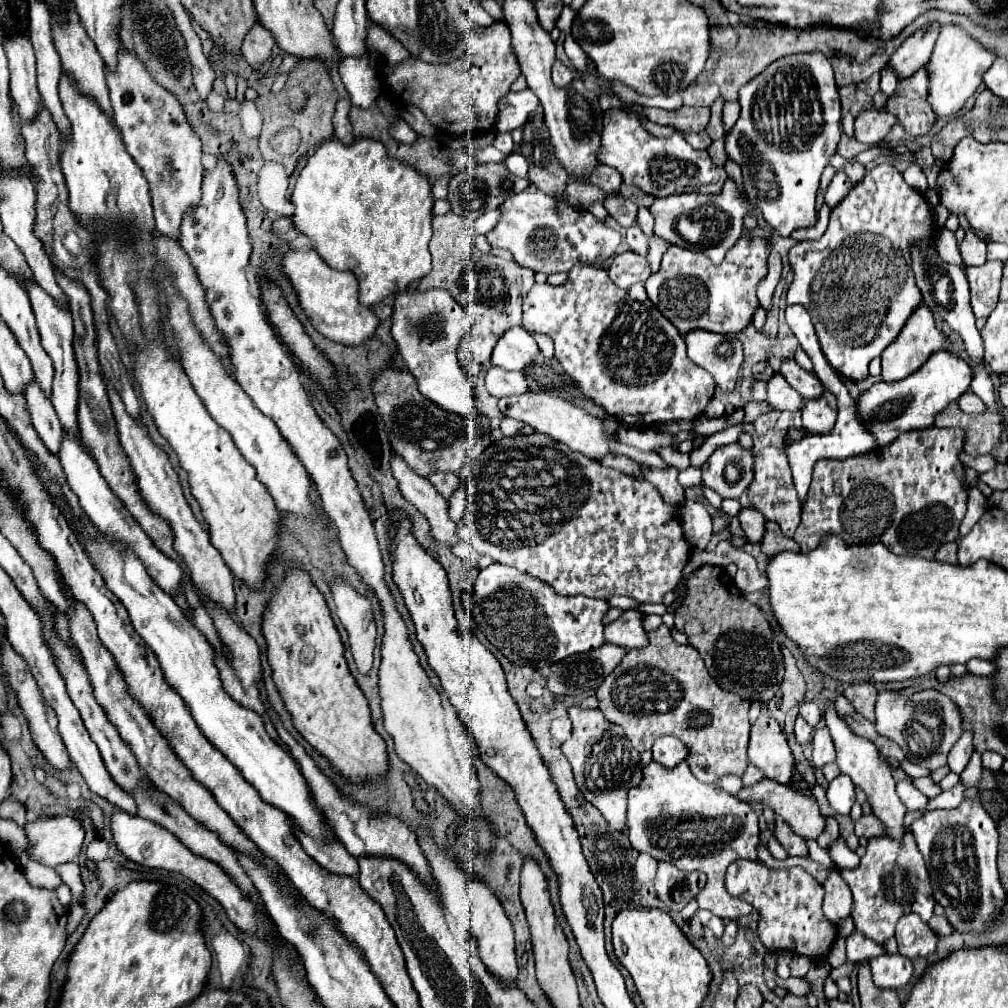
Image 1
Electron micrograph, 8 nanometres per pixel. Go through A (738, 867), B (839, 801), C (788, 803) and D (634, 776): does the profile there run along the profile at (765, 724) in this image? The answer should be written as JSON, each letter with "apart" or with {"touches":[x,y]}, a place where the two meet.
{"A":"apart","B":"apart","C":{"touches":[778,782]},"D":"apart"}

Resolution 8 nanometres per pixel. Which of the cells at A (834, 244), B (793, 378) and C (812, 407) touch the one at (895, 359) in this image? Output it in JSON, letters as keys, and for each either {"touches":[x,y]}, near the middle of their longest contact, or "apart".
{"A":{"touches":[901,329]},"B":"apart","C":"apart"}

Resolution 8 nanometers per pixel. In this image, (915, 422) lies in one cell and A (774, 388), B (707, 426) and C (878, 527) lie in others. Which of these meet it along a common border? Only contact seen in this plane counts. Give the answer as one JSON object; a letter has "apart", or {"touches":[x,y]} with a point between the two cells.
{"A":"apart","B":"apart","C":{"touches":[904,432]}}

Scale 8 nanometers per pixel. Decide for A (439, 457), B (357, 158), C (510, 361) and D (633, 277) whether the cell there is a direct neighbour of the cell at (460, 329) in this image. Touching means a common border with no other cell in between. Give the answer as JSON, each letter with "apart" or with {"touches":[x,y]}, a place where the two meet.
{"A":{"touches":[434,402]},"B":{"touches":[398,290]},"C":"apart","D":"apart"}

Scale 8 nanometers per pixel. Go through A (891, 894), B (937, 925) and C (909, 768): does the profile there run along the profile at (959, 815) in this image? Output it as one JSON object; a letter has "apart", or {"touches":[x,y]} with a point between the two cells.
{"A":{"touches":[924,863]},"B":{"touches":[948,921]},"C":"apart"}

